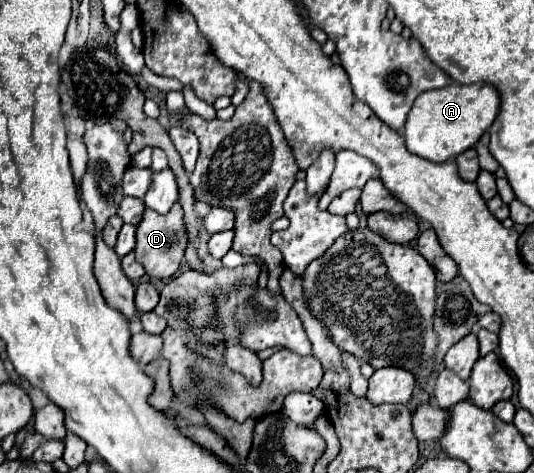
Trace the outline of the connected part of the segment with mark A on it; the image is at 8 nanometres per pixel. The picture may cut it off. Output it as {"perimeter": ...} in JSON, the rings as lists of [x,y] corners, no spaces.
{"perimeter":[[[448,84],[438,90],[426,90],[416,100],[408,112],[404,124],[404,140],[410,152],[422,156],[430,162],[446,162],[456,158],[464,150],[472,148],[478,138],[490,128],[500,110],[500,98],[494,86],[478,84]]]}

